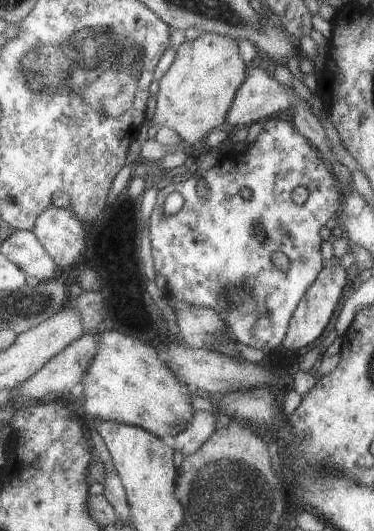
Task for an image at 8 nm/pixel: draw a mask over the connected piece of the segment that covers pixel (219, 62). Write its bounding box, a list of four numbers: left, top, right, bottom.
[151,32,247,152]

